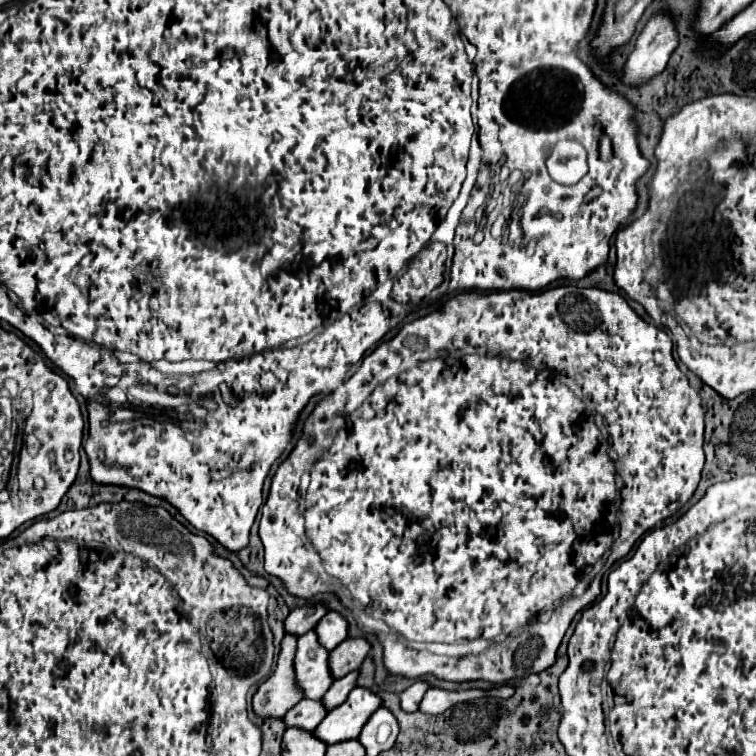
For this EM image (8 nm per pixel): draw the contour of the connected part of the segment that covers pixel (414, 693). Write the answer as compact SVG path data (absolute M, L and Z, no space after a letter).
M425 680L413 682L407 690L401 692L401 708L405 712L415 712L421 704L421 698L425 696L425 690L429 690L429 684Z

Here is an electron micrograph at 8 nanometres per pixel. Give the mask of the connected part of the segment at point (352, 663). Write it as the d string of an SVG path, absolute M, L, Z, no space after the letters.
M347 638L347 640L343 640L337 646L337 650L331 652L331 658L329 658L333 678L341 678L341 676L357 670L363 664L369 650L371 650L371 644L367 642L367 638Z

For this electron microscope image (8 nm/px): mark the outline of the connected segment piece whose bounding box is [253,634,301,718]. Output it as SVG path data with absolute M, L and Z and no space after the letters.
M285 634L281 642L281 654L273 674L259 686L253 696L253 710L259 716L281 718L301 700L301 690L297 690L297 678L293 678L293 654L297 652L297 638Z

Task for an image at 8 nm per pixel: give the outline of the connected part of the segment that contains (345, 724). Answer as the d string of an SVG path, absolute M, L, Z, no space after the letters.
M357 686L341 706L327 712L325 720L315 728L315 736L325 744L357 738L357 734L361 734L361 726L365 726L381 704L381 698L373 690Z

